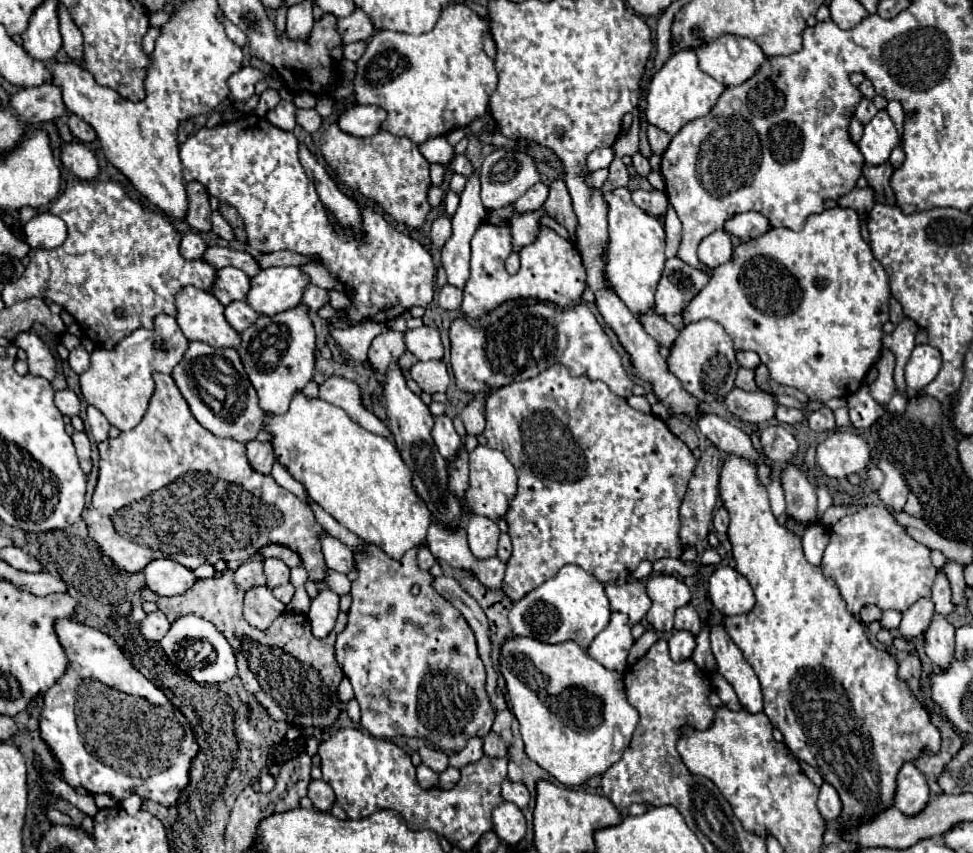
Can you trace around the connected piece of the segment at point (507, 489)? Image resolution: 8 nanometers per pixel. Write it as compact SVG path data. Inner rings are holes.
M477 446L469 454L469 492L467 502L471 510L479 516L487 516L491 520L503 518L509 508L509 500L515 496L517 490L517 474L513 464L505 458L501 450L493 450L489 446Z

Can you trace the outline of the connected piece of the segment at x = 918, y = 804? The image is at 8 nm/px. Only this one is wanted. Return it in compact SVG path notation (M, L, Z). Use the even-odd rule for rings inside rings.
M905 762L897 774L897 790L895 790L895 808L903 814L911 816L923 810L929 802L929 786L923 774L915 768L913 762Z

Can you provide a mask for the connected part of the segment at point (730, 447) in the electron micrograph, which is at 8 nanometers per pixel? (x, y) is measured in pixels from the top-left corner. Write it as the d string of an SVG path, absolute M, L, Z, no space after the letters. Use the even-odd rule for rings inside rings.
M699 412L695 416L695 422L697 422L701 434L705 434L725 454L739 454L739 456L745 456L747 460L755 462L759 466L759 480L763 484L769 484L771 470L759 460L757 450L751 446L749 436L741 428L729 424L727 420L719 418L717 414L705 414L705 412Z

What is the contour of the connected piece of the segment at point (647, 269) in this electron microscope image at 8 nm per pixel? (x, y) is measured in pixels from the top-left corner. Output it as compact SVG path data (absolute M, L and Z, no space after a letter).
M627 188L605 192L609 204L609 252L607 252L607 278L619 298L635 314L653 310L653 296L665 264L665 230L657 218L639 210Z

